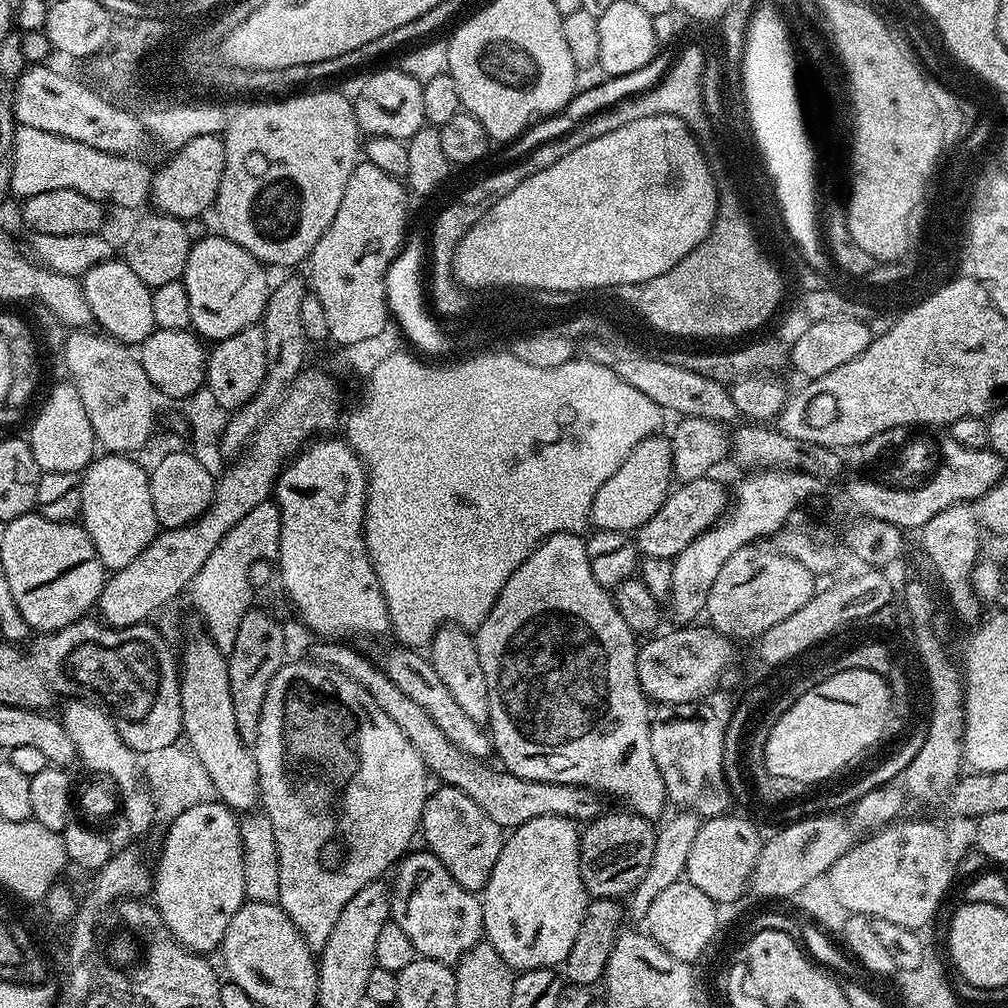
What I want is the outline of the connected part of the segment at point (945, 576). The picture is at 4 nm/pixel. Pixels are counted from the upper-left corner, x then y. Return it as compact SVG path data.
M971 503L946 506L946 510L934 514L930 522L926 522L918 529L918 536L924 543L924 552L932 556L933 562L936 563L936 572L944 583L943 595L955 619L961 625L962 623L975 625L981 619L982 601L976 595L975 586L972 584L972 573L978 563L976 555L980 552L980 532L982 533L982 525L978 519L978 512Z

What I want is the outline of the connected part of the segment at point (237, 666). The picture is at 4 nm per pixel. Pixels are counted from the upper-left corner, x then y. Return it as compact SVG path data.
M249 610L238 622L238 638L234 638L234 650L227 653L230 670L230 698L234 698L234 722L238 722L238 734L245 745L256 743L258 722L262 722L262 702L266 702L266 690L286 663L284 656L284 628L272 616Z

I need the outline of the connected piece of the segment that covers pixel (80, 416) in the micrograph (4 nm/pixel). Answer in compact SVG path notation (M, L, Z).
M70 382L63 383L49 390L26 439L30 450L34 450L34 462L38 462L41 472L83 473L97 455L96 435L90 426L90 418L86 418L82 398L78 398L78 390Z

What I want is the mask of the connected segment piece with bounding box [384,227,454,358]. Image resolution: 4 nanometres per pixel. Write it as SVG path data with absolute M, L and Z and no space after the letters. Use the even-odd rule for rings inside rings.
M413 227L407 231L404 245L401 248L395 259L392 260L390 266L387 268L387 276L384 279L384 291L387 294L388 311L393 318L393 321L397 324L403 337L408 341L415 351L418 351L421 355L428 358L444 358L448 352L452 351L454 344L448 333L441 330L437 320L437 317L432 313L426 297L426 263L428 260L428 238L424 229L424 232L420 228Z

